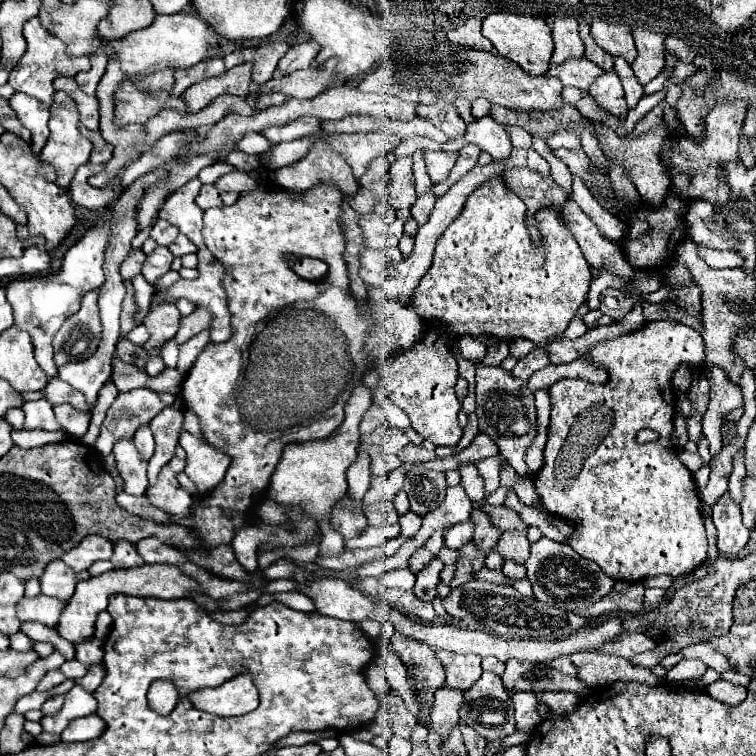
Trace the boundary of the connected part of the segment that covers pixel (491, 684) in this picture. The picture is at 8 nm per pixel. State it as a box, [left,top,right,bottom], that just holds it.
[460,671,516,743]

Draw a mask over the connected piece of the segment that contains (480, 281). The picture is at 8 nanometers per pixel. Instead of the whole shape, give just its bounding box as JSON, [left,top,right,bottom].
[370,177,592,445]

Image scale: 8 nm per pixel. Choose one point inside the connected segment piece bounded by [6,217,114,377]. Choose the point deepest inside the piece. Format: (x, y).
(41, 303)

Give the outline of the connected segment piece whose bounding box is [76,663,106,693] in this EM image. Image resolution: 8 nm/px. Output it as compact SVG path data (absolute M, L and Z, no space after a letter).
M98 663L98 665L92 665L92 667L88 669L86 677L78 679L76 683L78 683L80 687L84 687L86 691L90 691L90 693L92 693L92 691L102 683L104 675L106 675L106 669L104 669L104 665L102 665L102 663Z

